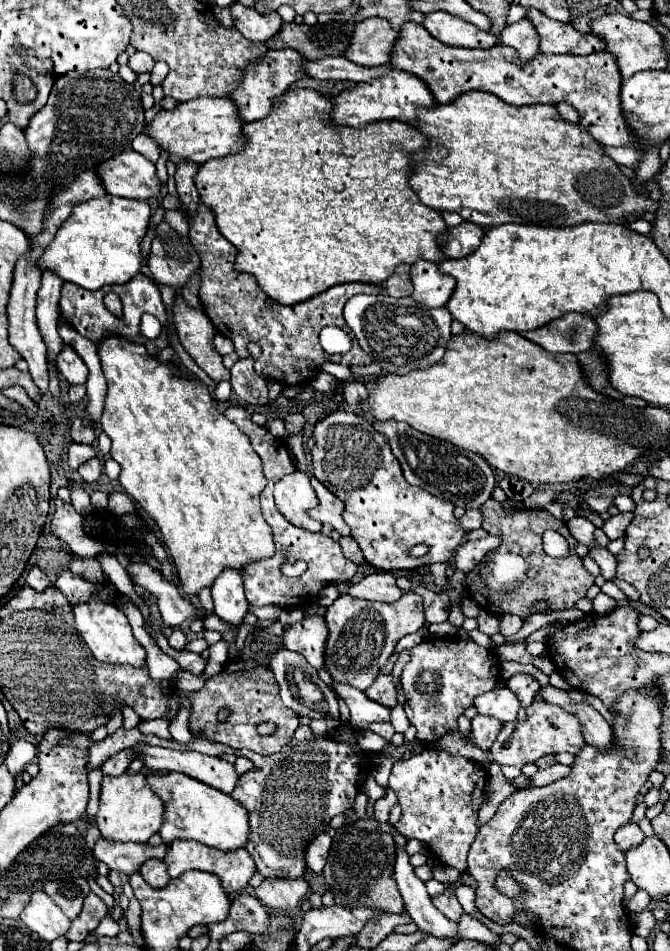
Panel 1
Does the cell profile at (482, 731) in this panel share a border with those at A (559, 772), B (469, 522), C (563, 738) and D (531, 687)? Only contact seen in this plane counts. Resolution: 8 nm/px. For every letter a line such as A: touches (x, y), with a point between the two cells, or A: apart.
A: apart
B: apart
C: touches (496, 737)
D: apart

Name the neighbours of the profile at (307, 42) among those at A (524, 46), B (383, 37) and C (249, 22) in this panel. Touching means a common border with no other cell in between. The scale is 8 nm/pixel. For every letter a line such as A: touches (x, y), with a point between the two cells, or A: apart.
A: apart
B: touches (351, 40)
C: touches (275, 34)

